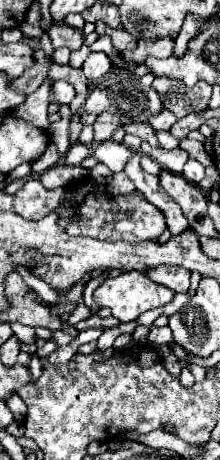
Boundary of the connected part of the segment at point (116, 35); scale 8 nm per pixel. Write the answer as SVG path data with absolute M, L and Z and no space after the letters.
M97 22L95 24L97 28L97 34L99 36L111 36L111 40L113 40L113 46L115 46L115 50L119 50L119 52L123 52L123 50L133 50L135 48L135 42L133 42L133 34L129 34L127 30L123 30L123 28L111 28L111 26L105 26L103 22Z

